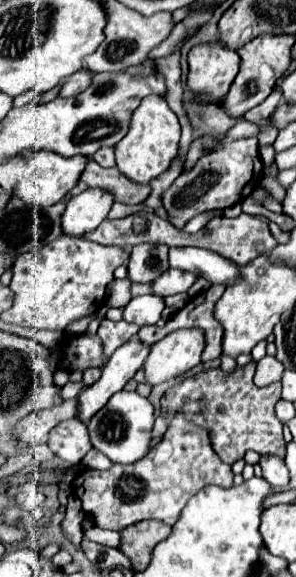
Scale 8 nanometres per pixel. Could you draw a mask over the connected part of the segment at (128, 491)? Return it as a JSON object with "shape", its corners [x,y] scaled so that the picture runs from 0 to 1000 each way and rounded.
{"shape":[[[591,723],[551,761],[483,795],[449,806],[382,806],[361,816],[280,813],[247,834],[247,851],[328,913],[409,920],[422,910],[483,899],[537,899],[584,910],[632,868],[693,841],[787,841],[780,806],[753,802],[713,778],[686,744],[645,740],[618,723]]]}

